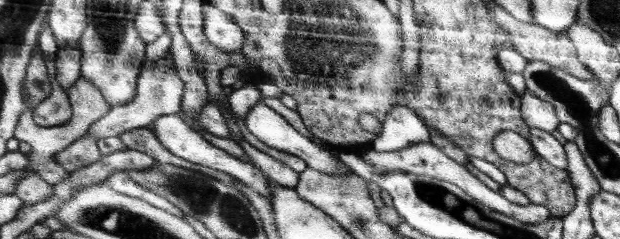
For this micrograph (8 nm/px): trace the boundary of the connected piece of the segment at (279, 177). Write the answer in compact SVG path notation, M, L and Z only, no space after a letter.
M240 139L236 142L241 146L243 152L249 156L249 160L264 171L268 179L287 187L295 187L298 184L299 171L292 170L292 167L289 167L287 163L258 150L246 139Z

